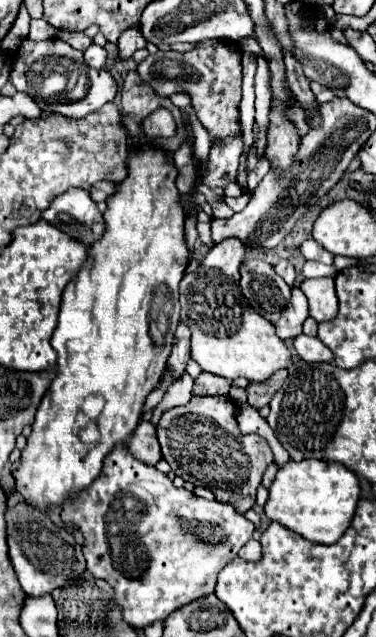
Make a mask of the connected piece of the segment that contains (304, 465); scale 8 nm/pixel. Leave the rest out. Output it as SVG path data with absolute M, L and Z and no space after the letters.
M288 460L270 486L270 498L264 512L270 520L294 530L310 542L334 544L350 526L360 500L358 478L346 466L320 460Z

